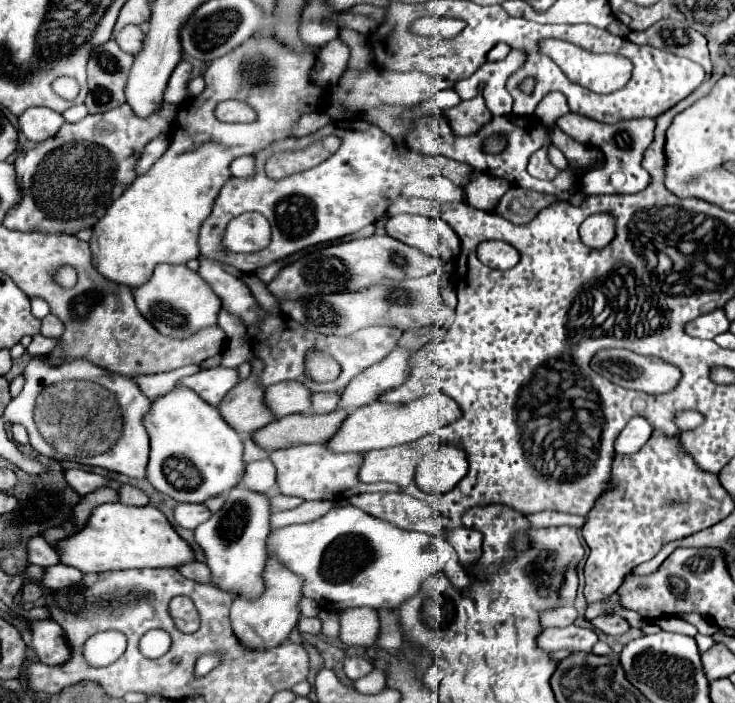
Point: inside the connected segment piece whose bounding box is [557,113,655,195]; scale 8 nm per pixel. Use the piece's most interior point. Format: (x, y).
(623, 143)

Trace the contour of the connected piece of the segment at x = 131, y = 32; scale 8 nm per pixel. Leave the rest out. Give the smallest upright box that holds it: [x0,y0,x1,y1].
[115,25,143,55]

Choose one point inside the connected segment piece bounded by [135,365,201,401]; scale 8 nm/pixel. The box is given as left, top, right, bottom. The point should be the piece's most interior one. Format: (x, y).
(160, 384)

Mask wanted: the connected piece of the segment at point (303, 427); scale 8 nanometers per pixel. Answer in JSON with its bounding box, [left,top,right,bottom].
[251,409,347,451]

